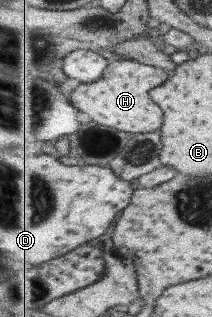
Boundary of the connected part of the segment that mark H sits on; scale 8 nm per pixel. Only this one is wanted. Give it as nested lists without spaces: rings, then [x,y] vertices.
[[[118,59],[108,65],[102,76],[102,82],[80,83],[70,94],[70,101],[76,109],[90,114],[92,120],[100,124],[135,135],[154,132],[162,128],[164,112],[154,99],[150,98],[150,90],[162,86],[169,80],[170,75],[171,73],[166,69],[149,66],[132,59]]]

